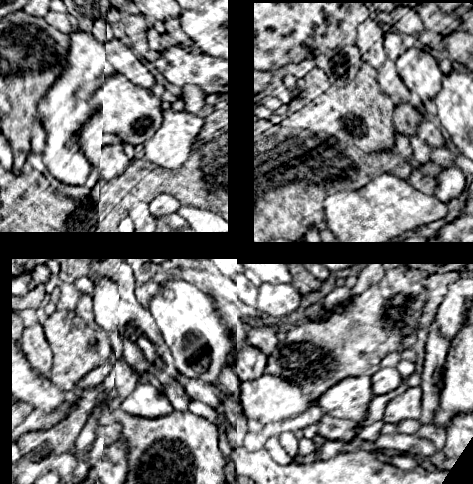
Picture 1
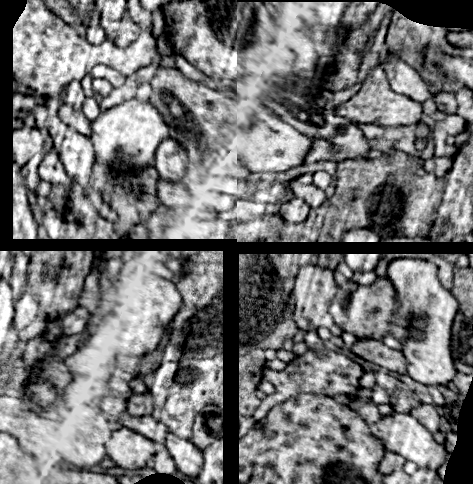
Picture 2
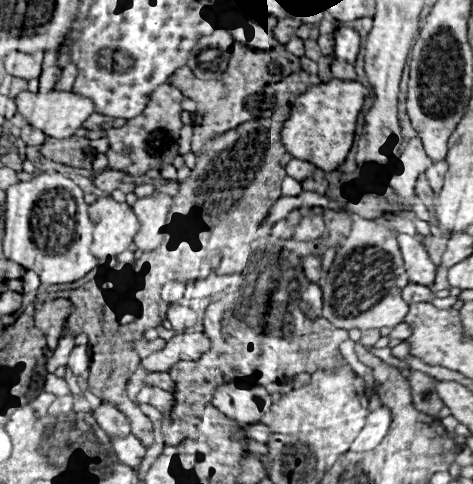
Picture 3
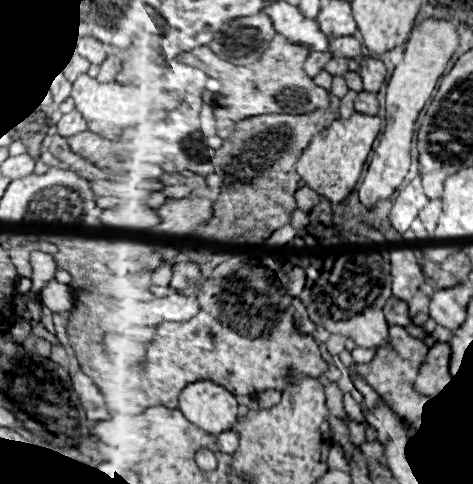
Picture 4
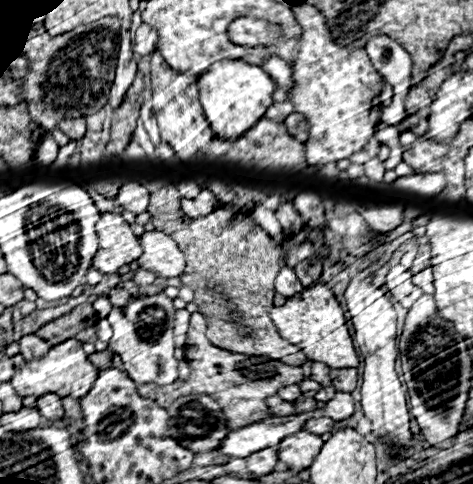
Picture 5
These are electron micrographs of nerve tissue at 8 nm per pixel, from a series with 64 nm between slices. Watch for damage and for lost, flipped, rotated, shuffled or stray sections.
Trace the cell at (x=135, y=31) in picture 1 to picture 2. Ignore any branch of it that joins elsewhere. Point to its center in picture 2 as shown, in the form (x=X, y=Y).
(x=402, y=397)

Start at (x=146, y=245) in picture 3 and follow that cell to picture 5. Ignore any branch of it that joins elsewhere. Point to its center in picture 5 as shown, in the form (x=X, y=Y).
(x=162, y=255)

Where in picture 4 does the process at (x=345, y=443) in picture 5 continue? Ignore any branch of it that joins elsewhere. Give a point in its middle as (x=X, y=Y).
(x=387, y=15)

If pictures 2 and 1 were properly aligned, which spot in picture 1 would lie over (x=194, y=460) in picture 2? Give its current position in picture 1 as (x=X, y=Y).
(x=367, y=35)

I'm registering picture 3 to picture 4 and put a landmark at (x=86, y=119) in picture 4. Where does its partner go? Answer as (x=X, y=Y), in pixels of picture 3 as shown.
(x=45, y=128)

